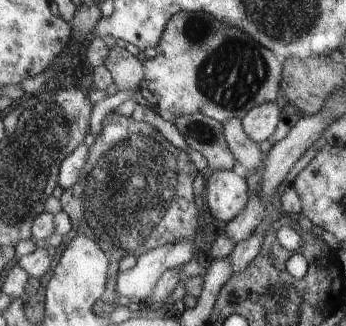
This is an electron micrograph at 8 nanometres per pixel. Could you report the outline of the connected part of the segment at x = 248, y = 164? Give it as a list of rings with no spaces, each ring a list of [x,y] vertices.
[[[231,117],[223,123],[224,133],[227,133],[228,145],[240,163],[248,169],[248,173],[255,170],[260,164],[264,163],[264,155],[260,146],[248,137],[244,131],[242,120],[238,117]]]

